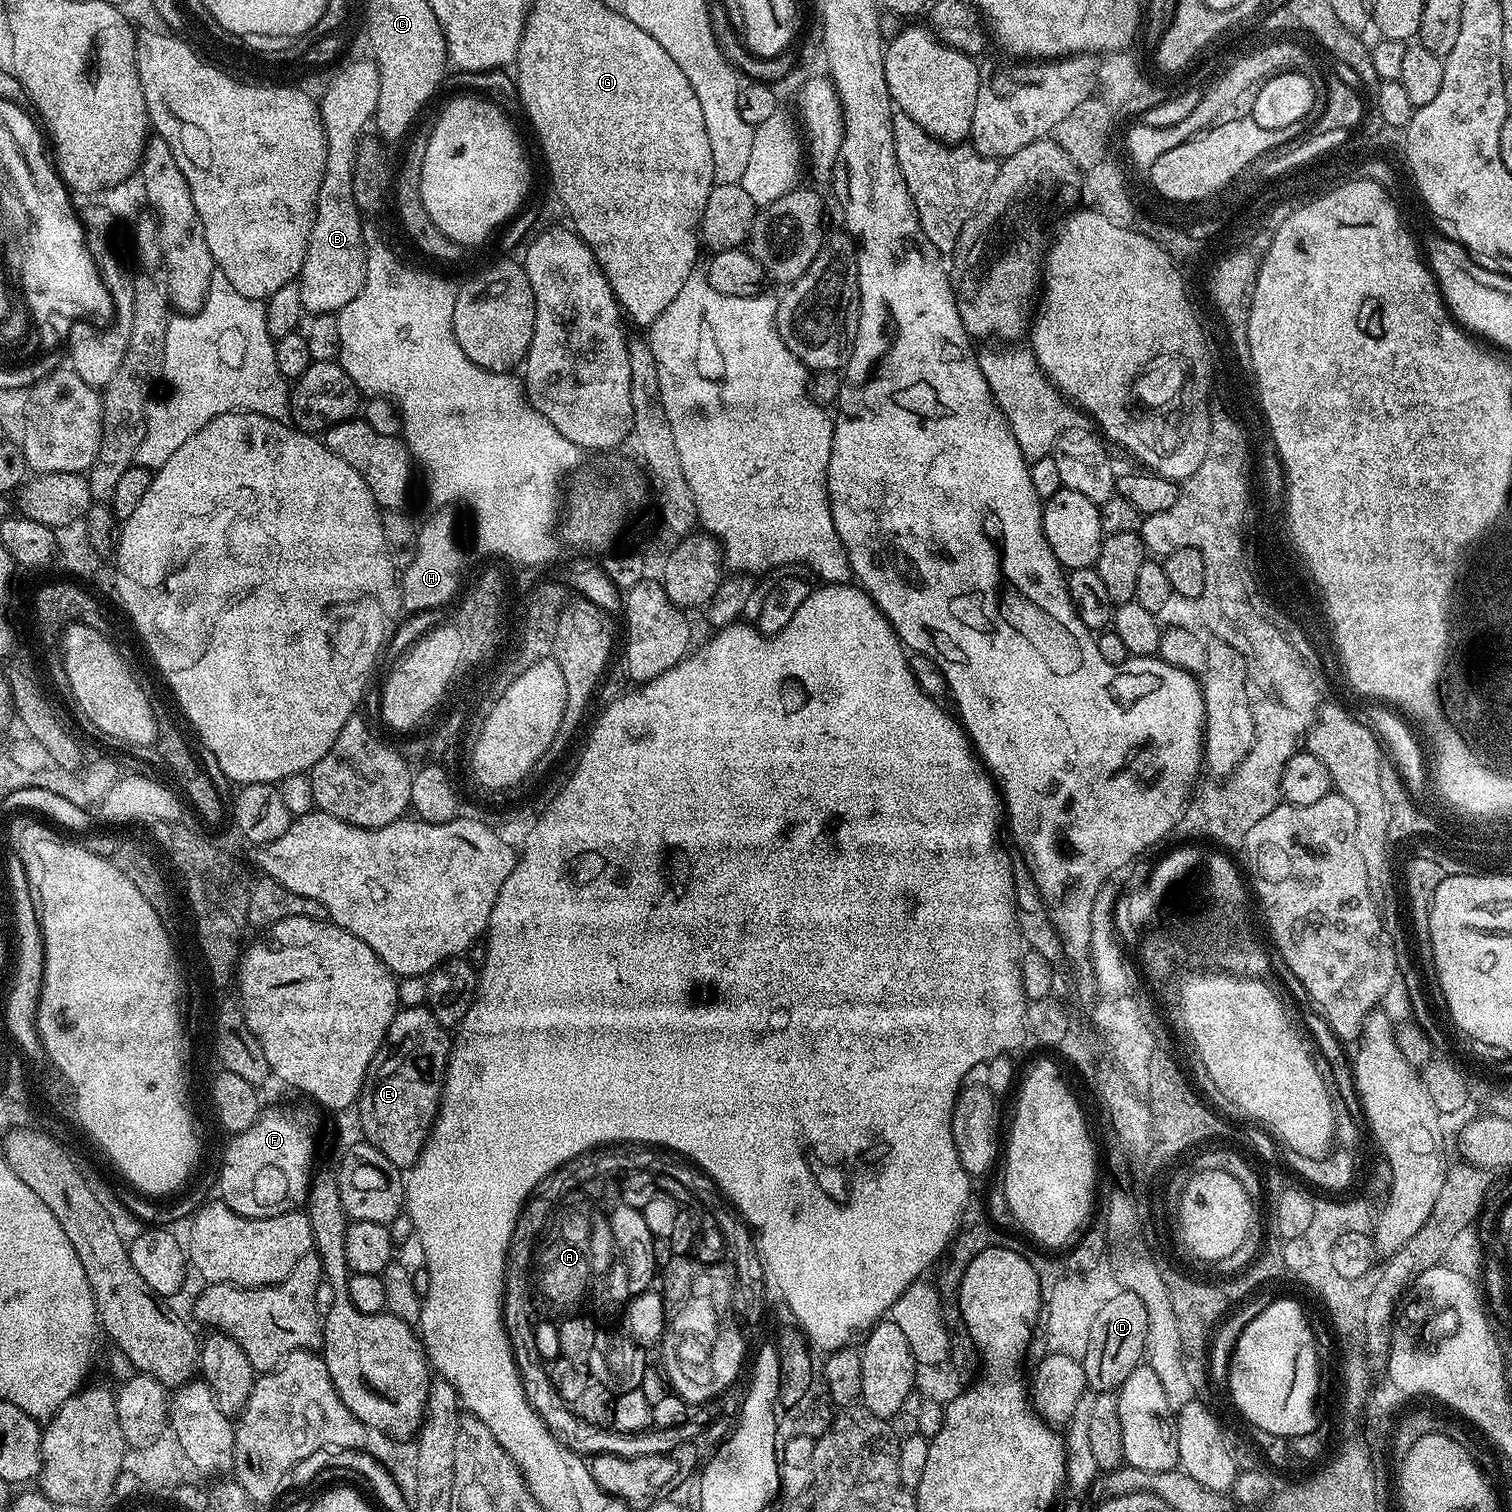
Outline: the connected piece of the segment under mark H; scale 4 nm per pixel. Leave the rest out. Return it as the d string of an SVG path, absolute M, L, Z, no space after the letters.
M436 510L425 524L419 525L416 533L416 553L410 566L402 569L400 577L403 611L428 612L440 608L452 600L460 588L464 576L464 548L456 537L456 516L452 510Z

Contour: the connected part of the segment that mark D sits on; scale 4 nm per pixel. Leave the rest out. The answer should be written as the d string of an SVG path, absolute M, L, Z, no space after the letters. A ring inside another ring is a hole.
M1122 1291L1116 1298L1111 1298L1105 1305L1096 1309L1094 1326L1090 1326L1090 1342L1086 1342L1086 1354L1082 1357L1084 1373L1088 1388L1097 1392L1116 1392L1130 1378L1136 1368L1141 1367L1145 1359L1144 1343L1147 1334L1147 1312L1142 1304L1142 1299L1134 1293Z

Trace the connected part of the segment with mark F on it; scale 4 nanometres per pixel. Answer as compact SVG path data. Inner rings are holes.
M265 1111L263 1114L256 1117L256 1121L248 1127L244 1132L237 1132L237 1134L233 1135L228 1145L224 1148L224 1165L220 1168L220 1192L218 1192L219 1199L224 1201L226 1206L230 1206L230 1210L234 1210L240 1216L249 1216L250 1219L256 1220L259 1216L267 1216L269 1215L270 1208L268 1208L268 1204L272 1204L276 1200L276 1176L275 1172L280 1175L280 1188L284 1191L284 1200L285 1205L288 1206L300 1206L305 1203L308 1199L308 1191L309 1185L312 1184L314 1180L314 1173L312 1174L312 1136L307 1132L306 1129L303 1128L302 1125L299 1124L298 1121L295 1120L292 1116L283 1116L280 1112L268 1112Z

